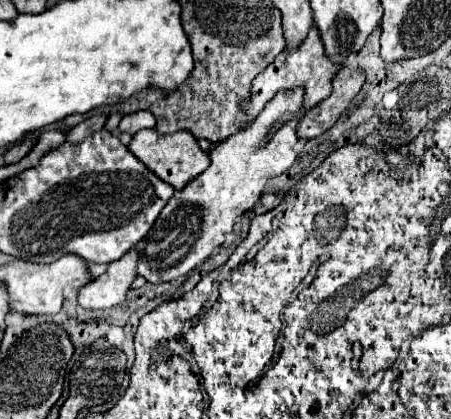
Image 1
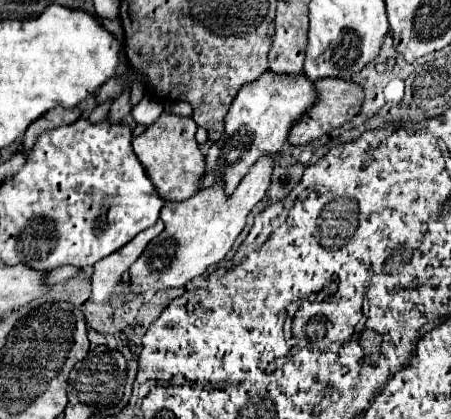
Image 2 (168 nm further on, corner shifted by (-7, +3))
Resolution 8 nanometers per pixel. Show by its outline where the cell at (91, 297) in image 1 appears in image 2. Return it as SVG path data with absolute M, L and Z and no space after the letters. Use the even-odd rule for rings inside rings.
M159 219L157 225L153 225L153 229L139 233L133 241L129 241L129 245L125 245L125 249L117 249L117 253L111 253L109 257L101 259L95 265L95 273L91 277L91 285L93 285L91 299L95 303L109 301L115 285L121 281L121 275L129 271L129 267L133 265L133 261L137 261L137 257L143 253L147 243L153 237L157 237L163 229L165 229L165 223Z

